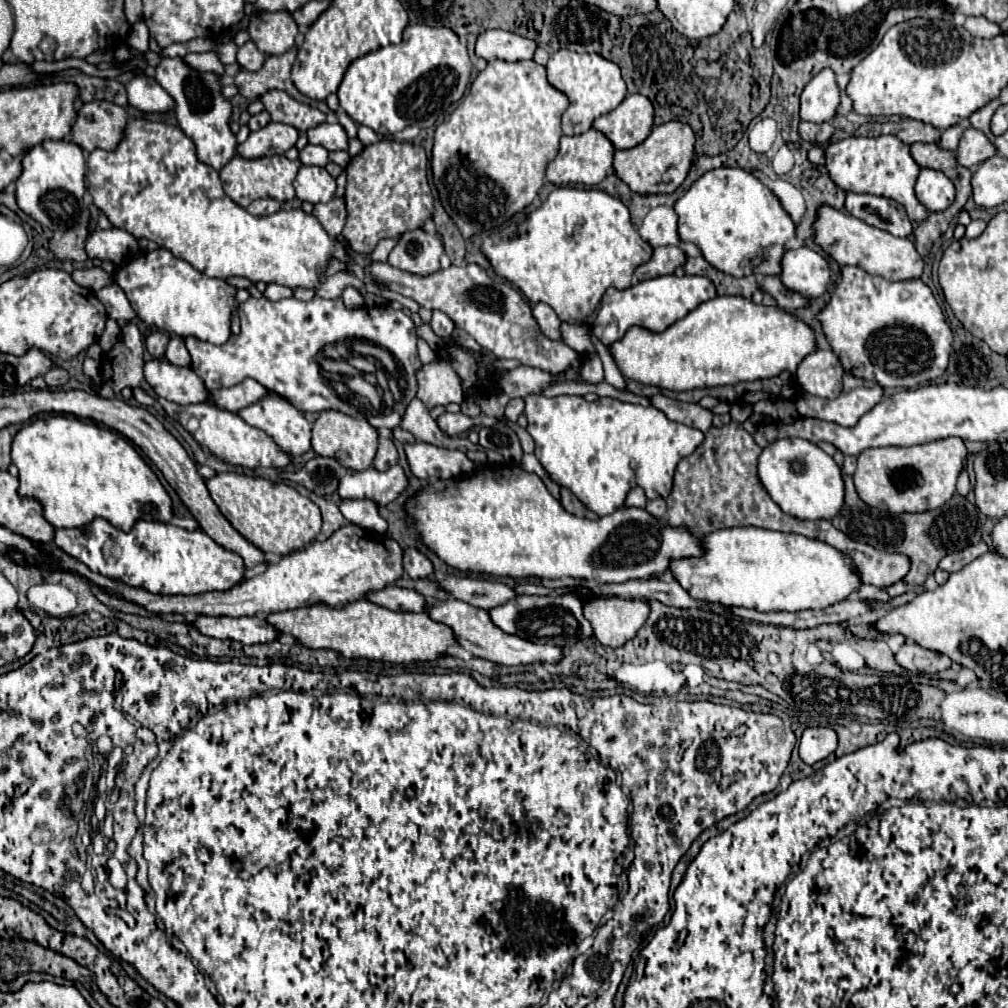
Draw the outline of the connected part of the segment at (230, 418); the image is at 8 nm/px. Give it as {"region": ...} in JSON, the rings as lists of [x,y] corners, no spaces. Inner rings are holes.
{"region":[[[160,399],[158,403],[164,407],[164,411],[176,419],[184,429],[192,433],[192,437],[200,443],[200,447],[206,447],[212,455],[218,459],[224,459],[226,463],[240,465],[240,467],[254,469],[254,467],[272,467],[272,469],[282,469],[290,463],[290,455],[280,451],[278,445],[260,429],[248,425],[244,419],[240,419],[236,413],[220,409],[214,403],[198,403],[198,405],[176,405],[172,401]],[[196,419],[198,427],[190,429],[190,421]]]}

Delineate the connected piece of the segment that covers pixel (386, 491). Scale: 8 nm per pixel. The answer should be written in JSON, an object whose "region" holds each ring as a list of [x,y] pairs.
{"region":[[[394,465],[384,473],[370,467],[360,473],[346,471],[338,483],[338,495],[340,499],[370,499],[376,505],[388,505],[406,489],[406,485],[408,481],[400,465]]]}

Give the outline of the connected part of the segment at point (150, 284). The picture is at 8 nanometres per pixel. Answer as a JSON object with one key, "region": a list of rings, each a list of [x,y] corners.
{"region":[[[164,247],[148,251],[118,267],[114,281],[126,291],[134,313],[144,323],[154,325],[160,331],[180,337],[192,335],[212,345],[224,345],[232,335],[230,323],[236,305],[236,287],[228,285],[224,279],[212,279],[202,275]]]}

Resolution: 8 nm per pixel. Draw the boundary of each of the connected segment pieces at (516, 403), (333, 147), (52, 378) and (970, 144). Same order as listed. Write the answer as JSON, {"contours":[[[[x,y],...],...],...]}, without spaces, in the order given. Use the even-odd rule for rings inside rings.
{"contours":[[[[518,397],[518,399],[510,399],[510,403],[506,405],[506,419],[510,419],[510,421],[516,421],[520,415],[522,415],[522,411],[524,411],[524,401]]],[[[320,123],[318,127],[310,127],[306,131],[308,141],[314,145],[322,145],[328,151],[338,151],[338,149],[348,149],[348,135],[340,123]]],[[[54,367],[44,375],[44,381],[46,381],[48,387],[60,387],[60,385],[64,385],[68,381],[68,373],[64,369],[60,369],[60,367]]],[[[968,119],[962,120],[959,124],[966,127],[966,131],[960,139],[960,145],[958,145],[958,163],[960,165],[964,165],[968,169],[976,169],[976,165],[980,165],[982,161],[996,155],[994,143],[990,143],[990,139],[982,131],[969,127]]]]}

